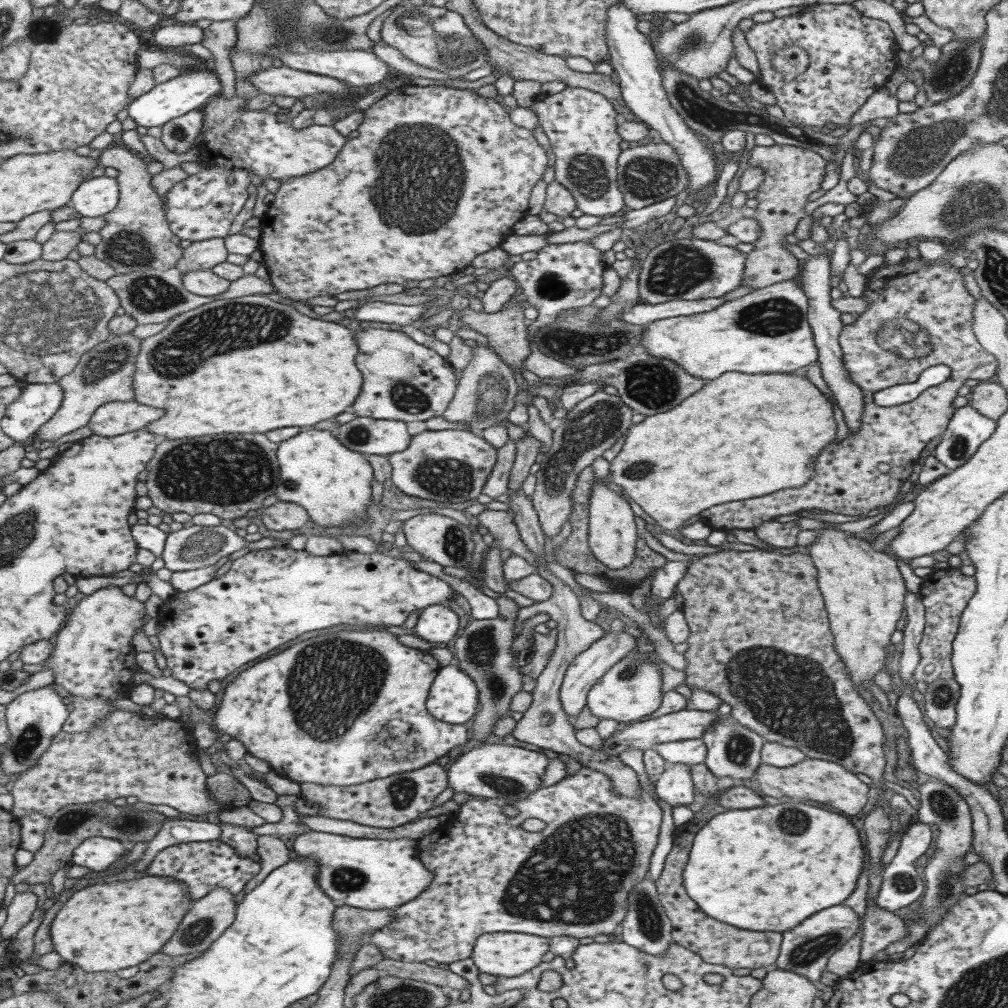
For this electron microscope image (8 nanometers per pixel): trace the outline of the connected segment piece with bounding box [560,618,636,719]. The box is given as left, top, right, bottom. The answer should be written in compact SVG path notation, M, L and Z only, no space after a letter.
M615 618L611 623L611 628L610 632L606 632L606 635L594 642L590 648L578 654L566 669L563 684L560 688L560 701L569 718L572 716L574 719L577 718L581 710L587 706L586 702L590 688L594 687L597 680L608 669L620 662L636 646L636 636L631 636L625 632L627 627L620 619Z

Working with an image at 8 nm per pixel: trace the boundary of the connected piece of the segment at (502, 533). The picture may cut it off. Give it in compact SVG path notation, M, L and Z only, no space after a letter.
M484 509L477 518L479 523L488 528L490 534L494 536L495 546L499 546L502 551L511 550L515 556L525 558L530 565L538 565L536 556L528 552L517 524L508 511Z

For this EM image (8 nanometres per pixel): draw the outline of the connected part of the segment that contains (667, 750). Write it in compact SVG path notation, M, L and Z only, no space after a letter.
M701 738L655 744L655 751L669 763L681 762L689 766L705 762L707 746Z

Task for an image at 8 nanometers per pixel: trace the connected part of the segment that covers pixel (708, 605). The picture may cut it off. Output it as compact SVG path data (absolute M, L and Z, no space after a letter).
M755 548L754 552L730 550L701 555L698 556L698 560L694 560L686 568L683 578L677 583L677 589L684 598L684 604L680 608L684 613L688 627L690 627L690 635L687 638L688 650L683 654L687 660L687 667L684 670L686 674L684 684L687 687L692 691L698 689L709 692L717 696L723 703L729 704L731 706L731 717L763 736L766 741L798 748L808 759L827 760L841 764L850 772L861 772L870 777L876 786L885 787L882 783L884 780L882 774L884 774L886 759L882 746L885 742L884 732L886 730L867 705L867 702L860 697L859 692L856 692L856 689L852 686L849 670L841 661L841 656L835 652L834 635L830 630L825 602L818 587L818 572L810 556L805 556L797 551L791 556L784 556L784 554L765 552L758 548Z

